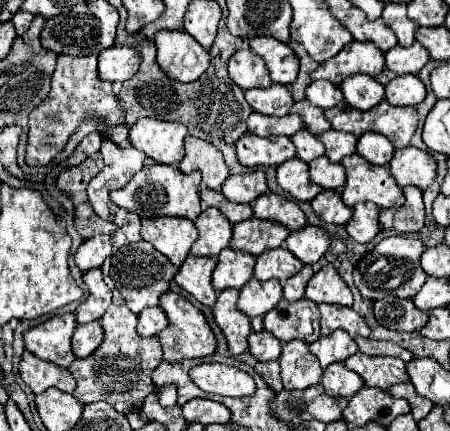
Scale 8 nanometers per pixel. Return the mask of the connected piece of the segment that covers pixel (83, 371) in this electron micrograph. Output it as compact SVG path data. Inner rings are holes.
M113 293L113 303L99 319L99 323L105 333L103 343L97 347L97 351L93 351L93 355L85 359L75 359L69 365L69 371L77 381L73 397L83 405L89 405L93 401L107 401L121 413L139 411L143 399L155 391L151 373L163 361L159 339L141 337L135 333L137 315L125 307L125 299L121 297L121 293Z

